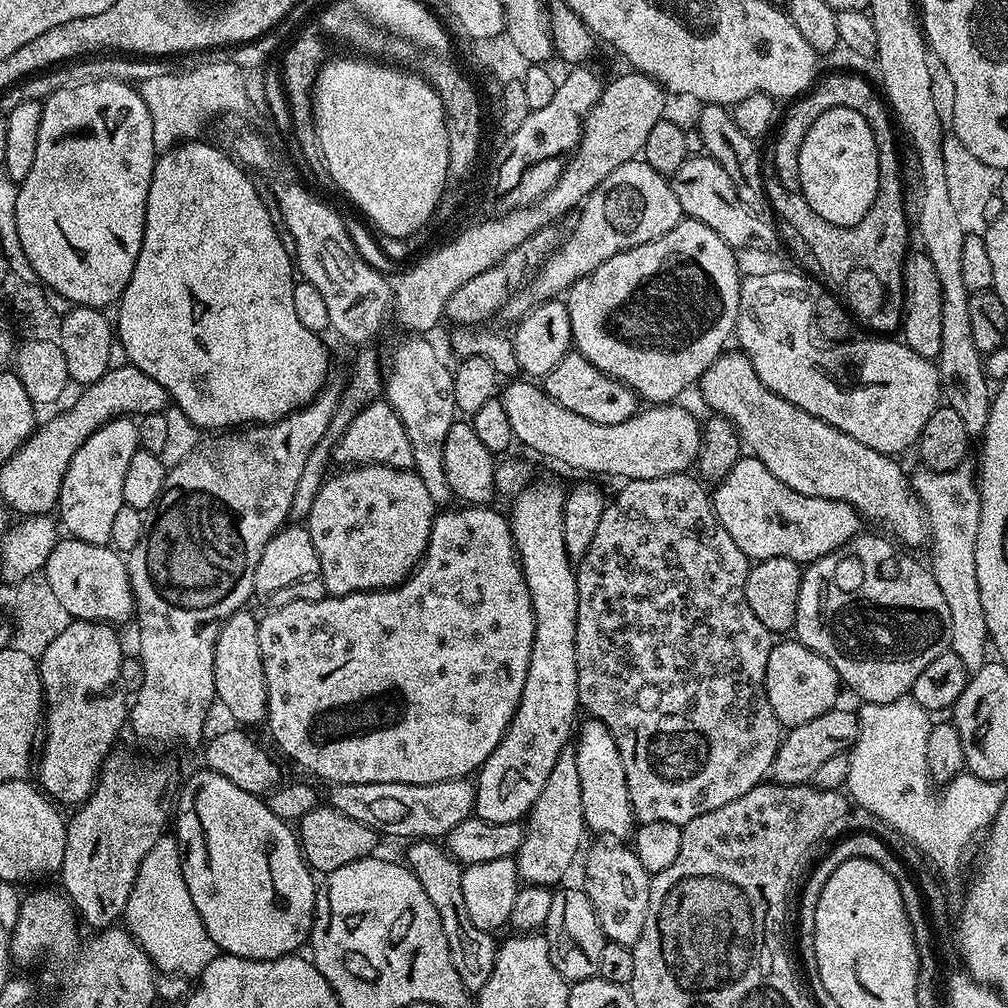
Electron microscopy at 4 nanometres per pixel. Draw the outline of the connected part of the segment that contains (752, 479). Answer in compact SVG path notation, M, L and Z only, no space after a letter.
M751 454L745 455L736 463L734 470L730 470L726 479L715 485L711 497L718 522L722 522L722 526L726 526L726 534L738 542L738 550L745 552L753 561L790 558L801 566L807 566L820 556L838 551L862 532L862 517L852 505L790 490L790 486L778 482L778 478L774 478L774 474L770 474L770 470L766 470L766 466L762 466L762 462Z

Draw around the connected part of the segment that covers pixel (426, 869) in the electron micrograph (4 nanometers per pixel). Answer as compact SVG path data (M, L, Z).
M416 838L408 848L407 867L416 873L418 882L422 882L422 890L430 894L430 902L434 902L434 910L438 910L438 918L442 918L442 930L446 930L446 942L450 946L450 958L454 962L454 970L458 970L458 978L464 983L464 992L478 994L482 986L496 969L498 944L493 933L478 930L478 926L470 923L470 914L466 910L466 901L462 899L462 874L464 868L459 860L449 856L443 847L440 848L435 839Z

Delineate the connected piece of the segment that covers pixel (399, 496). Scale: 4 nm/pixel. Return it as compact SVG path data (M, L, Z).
M361 464L349 467L347 470L340 470L337 476L334 474L325 479L310 506L310 514L306 521L310 542L314 542L314 550L318 550L318 562L322 566L325 593L330 596L349 596L355 592L378 592L381 588L394 588L397 584L403 584L423 561L424 552L428 548L428 539L432 533L432 521L436 519L437 515L438 506L430 498L430 490L426 490L422 478L418 478L418 474L414 470L387 468L384 464Z

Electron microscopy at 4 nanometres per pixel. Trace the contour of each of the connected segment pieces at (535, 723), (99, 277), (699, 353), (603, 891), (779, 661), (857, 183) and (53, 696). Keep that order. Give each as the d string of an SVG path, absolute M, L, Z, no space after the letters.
M529 483L523 492L519 492L511 501L510 523L512 541L516 543L516 555L520 562L520 572L528 587L532 599L532 609L536 619L536 629L532 639L530 666L526 670L526 682L522 686L522 698L502 742L486 758L478 770L474 783L476 786L476 806L474 816L488 824L505 824L520 822L532 811L558 754L569 747L574 736L572 719L580 708L578 698L578 666L576 665L576 619L578 618L578 586L576 585L576 568L574 561L566 554L566 538L562 538L562 514L564 513L565 489L556 484Z
M103 80L103 81L102 81L102 82L86 82L86 86L74 86L74 87L73 87L73 88L60 88L60 89L59 89L59 90L58 90L58 91L57 91L57 92L55 92L55 93L54 93L54 95L53 95L53 96L50 96L50 97L48 97L48 99L47 99L47 100L45 100L45 101L43 101L43 104L42 104L42 107L41 107L41 110L40 110L40 125L39 125L39 126L38 126L38 138L37 138L37 139L36 139L36 153L35 153L35 154L34 154L34 166L30 166L30 174L26 174L26 178L25 178L25 179L24 179L24 180L21 180L21 181L19 181L19 184L18 184L18 206L17 206L17 207L16 207L16 221L17 221L17 222L18 222L18 238L19 238L19 239L20 239L20 241L21 241L21 242L22 242L22 250L26 250L26 258L30 258L30 266L34 266L34 274L35 274L35 275L36 275L36 279L37 279L37 281L39 281L39 283L40 283L40 284L41 284L41 285L42 285L42 284L43 284L43 283L44 283L44 284L45 284L45 286L46 286L46 287L45 287L45 289L48 289L48 290L51 290L51 291L53 291L53 292L57 292L57 293L58 293L58 294L62 294L62 298L66 298L66 299L67 299L67 300L69 300L69 302L71 302L71 304L72 304L72 305L74 305L74 306L79 306L79 307L82 307L82 308L99 308L99 309L101 309L101 310L104 310L104 309L107 309L107 307L106 307L106 306L107 306L107 304L112 304L112 305L115 305L115 304L116 304L116 303L117 303L117 301L119 301L119 299L120 299L120 296L121 296L121 295L122 295L122 294L123 294L123 293L124 293L124 291L125 291L125 290L126 290L126 286L127 286L127 285L128 285L128 283L129 283L129 282L130 282L130 274L134 274L134 266L135 266L135 265L136 265L136 263L137 263L137 262L138 262L138 254L139 254L139 253L140 253L140 251L141 251L141 250L142 250L142 242L143 242L143 241L144 241L144 223L145 223L145 222L146 222L146 202L147 202L147 201L148 201L148 195L149 195L149 194L150 194L150 182L151 182L151 181L152 181L152 175L153 175L153 174L154 174L154 166L155 166L155 165L156 165L156 157L157 157L157 155L158 155L158 153L157 153L157 151L156 151L156 147L155 147L155 146L154 146L154 122L150 122L150 110L146 110L146 102L142 102L142 98L141 98L141 97L140 97L140 93L139 93L139 91L137 91L137 89L136 89L136 88L135 88L135 87L133 87L133 85L130 85L130 84L123 84L123 83L122 83L122 82L118 82L118 81L117 81L117 80Z
M687 218L681 219L680 224L674 226L674 230L662 234L662 238L614 254L614 258L602 262L602 266L598 266L593 272L586 274L578 282L574 282L566 293L575 351L586 357L594 366L598 366L598 370L602 370L608 376L613 376L616 380L621 380L625 386L636 393L641 401L648 400L644 402L649 405L671 404L679 401L681 399L679 396L691 384L693 387L703 376L705 370L725 351L724 343L728 339L730 341L733 339L736 331L736 319L740 316L740 282L742 279L742 271L740 272L739 266L736 265L736 256L737 253L734 249L725 240L718 238L718 234L714 234L714 230L710 230L710 226Z
M600 842L596 853L588 860L588 881L582 884L596 907L600 925L608 940L629 946L638 942L642 926L646 922L646 910L650 902L650 874L638 862L635 851L620 842Z
M788 638L785 644L773 643L770 658L766 662L766 678L764 689L768 695L774 714L780 719L781 725L791 726L810 722L810 718L818 718L818 714L826 714L831 708L837 707L836 700L842 693L840 675L814 650L795 638Z
M834 108L826 110L821 116L814 118L813 124L806 131L798 154L798 174L800 175L799 194L810 205L812 212L834 226L854 226L862 222L866 210L874 202L878 194L878 146L874 142L874 134L870 130L870 122L858 114L858 110Z
M72 620L38 659L40 681L47 700L42 721L42 747L38 752L38 784L61 805L79 806L88 799L130 716L123 695L104 696L119 685L120 663L126 655L125 649L120 649L116 632L110 624Z

